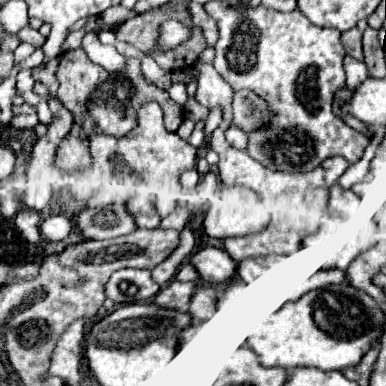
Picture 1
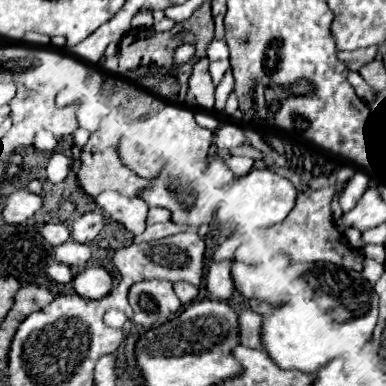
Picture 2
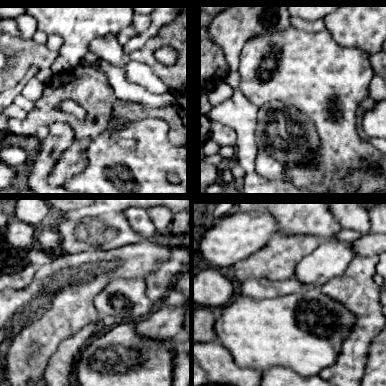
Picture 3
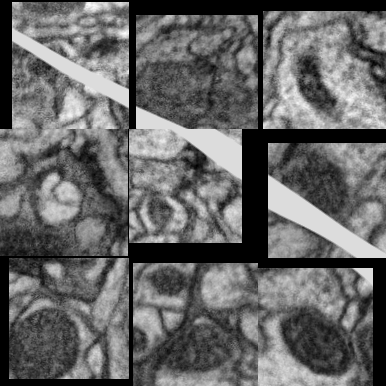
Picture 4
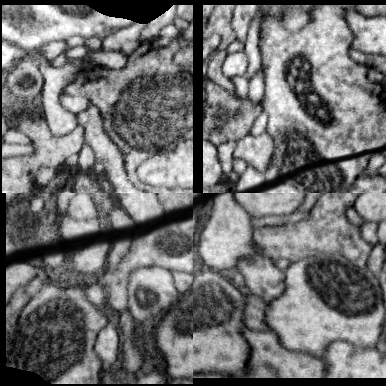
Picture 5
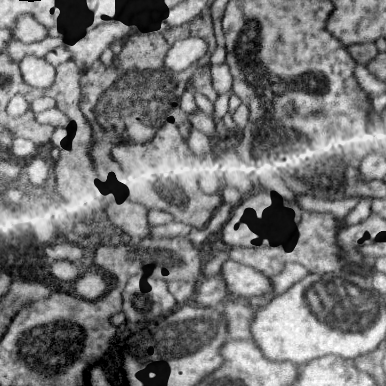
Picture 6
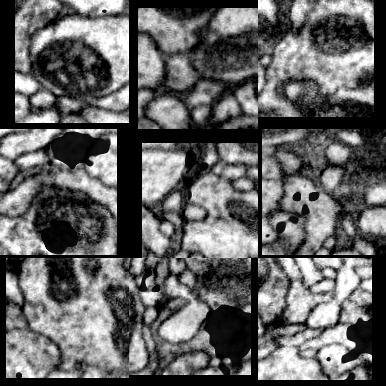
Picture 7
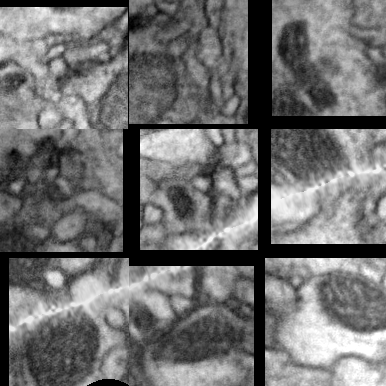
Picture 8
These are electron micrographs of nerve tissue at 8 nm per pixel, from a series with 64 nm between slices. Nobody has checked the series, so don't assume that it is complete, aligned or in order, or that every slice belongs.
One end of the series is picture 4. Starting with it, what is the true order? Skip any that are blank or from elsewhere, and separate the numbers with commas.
4, 5, 8, 2, 6, 7, 1, 3

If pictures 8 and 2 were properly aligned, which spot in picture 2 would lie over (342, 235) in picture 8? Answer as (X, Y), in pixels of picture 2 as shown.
(320, 236)

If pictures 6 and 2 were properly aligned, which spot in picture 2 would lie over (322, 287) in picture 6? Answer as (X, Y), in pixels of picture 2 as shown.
(310, 277)

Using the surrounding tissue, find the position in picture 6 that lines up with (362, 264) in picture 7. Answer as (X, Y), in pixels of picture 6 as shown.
(0, 124)

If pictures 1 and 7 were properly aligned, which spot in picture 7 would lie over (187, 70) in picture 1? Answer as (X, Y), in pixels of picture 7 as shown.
(169, 293)

